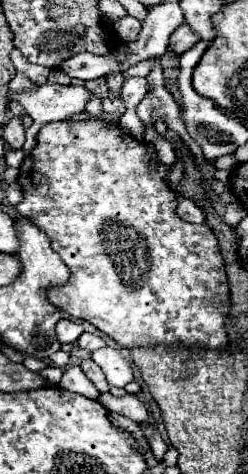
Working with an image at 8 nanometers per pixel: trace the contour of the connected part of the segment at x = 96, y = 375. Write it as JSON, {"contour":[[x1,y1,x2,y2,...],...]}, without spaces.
{"contour":[[85,359,85,361,81,361,81,365,79,365,81,369,83,369,83,373,91,379,91,383,101,391,101,393,105,393,105,391,109,391,109,385,107,385,107,379,103,377,103,371,99,369,99,365,95,365,95,361,91,361,91,359]]}

